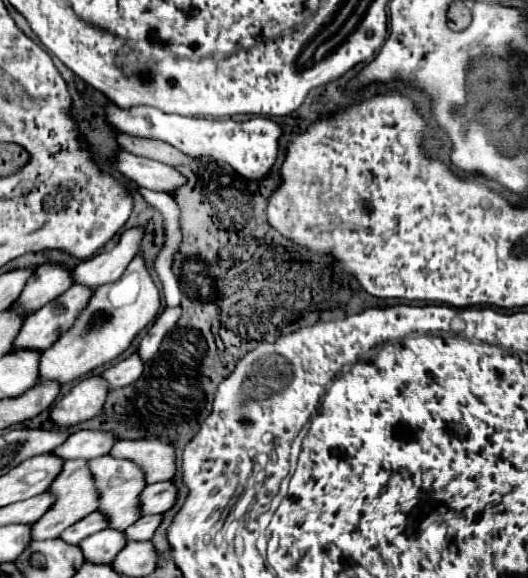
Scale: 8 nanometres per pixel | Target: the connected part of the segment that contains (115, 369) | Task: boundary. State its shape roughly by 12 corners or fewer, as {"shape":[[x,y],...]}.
{"shape":[[134,352],[112,364],[102,376],[110,388],[134,384],[144,370]]}

